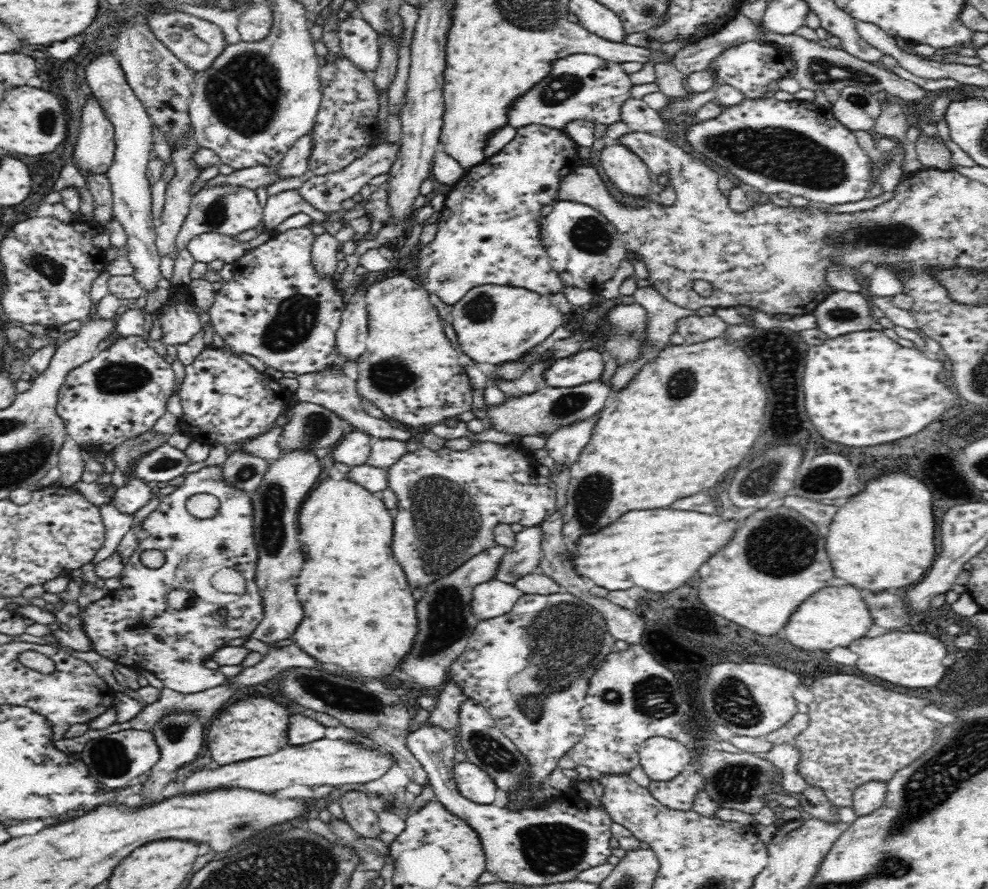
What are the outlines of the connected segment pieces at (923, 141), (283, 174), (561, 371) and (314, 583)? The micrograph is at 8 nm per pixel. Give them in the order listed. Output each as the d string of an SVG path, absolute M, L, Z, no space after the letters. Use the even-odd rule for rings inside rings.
M920 133L917 136L915 148L918 152L918 159L922 164L932 170L950 171L950 162L952 159L952 151L942 136L937 133L928 136L926 133Z
M310 130L294 143L294 146L284 156L284 160L277 165L277 180L306 172L309 169L312 148L314 148L314 133Z
M594 350L554 359L541 376L548 387L568 388L602 376L604 357Z
M326 476L322 478L316 488L310 495L304 499L302 506L299 510L297 518L298 522L298 536L300 540L304 542L306 548L300 549L304 551L302 556L302 570L300 570L300 576L296 580L296 588L298 588L298 594L300 594L300 602L302 602L302 608L304 608L304 620L302 624L298 626L298 630L294 632L294 640L298 646L310 656L318 658L318 662L332 662L332 664L340 664L342 668L346 670L354 670L354 672L360 672L362 676L367 678L381 678L382 676L390 675L396 662L409 652L412 646L414 635L418 630L417 627L417 612L414 598L412 598L412 590L406 582L406 576L400 568L400 564L394 560L392 556L392 526L394 526L394 520L392 520L392 514L390 509L384 504L382 499L378 498L376 494L370 493L365 486L356 480L352 480L352 477L345 476L339 480L332 478L332 476Z

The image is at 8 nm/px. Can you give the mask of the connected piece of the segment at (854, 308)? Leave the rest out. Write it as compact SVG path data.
M832 292L812 312L816 326L829 339L865 331L874 322L868 300L861 293Z

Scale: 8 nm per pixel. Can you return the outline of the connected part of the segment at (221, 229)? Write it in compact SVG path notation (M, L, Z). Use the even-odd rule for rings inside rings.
M230 183L204 186L191 194L189 214L176 238L176 245L182 246L182 252L186 252L184 246L187 247L192 238L204 232L237 236L245 230L256 227L262 218L263 209L255 190Z

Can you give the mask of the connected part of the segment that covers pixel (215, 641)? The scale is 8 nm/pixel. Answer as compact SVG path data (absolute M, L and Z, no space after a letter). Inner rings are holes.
M224 465L205 466L197 472L188 474L172 494L164 496L158 506L139 522L139 528L150 536L144 540L137 540L137 550L128 560L128 564L119 577L124 588L109 591L106 596L90 603L85 615L81 615L81 626L85 625L85 634L91 641L92 649L102 653L115 663L152 671L162 680L165 688L181 694L194 695L206 691L208 688L222 687L226 684L227 678L224 675L217 670L208 670L201 665L201 662L208 659L216 649L223 647L229 640L249 638L263 619L261 597L254 580L258 557L253 535L254 505L252 496L251 492L237 488L230 481L224 479ZM201 493L218 497L220 508L212 518L196 518L187 511L188 498ZM150 549L158 549L166 555L166 564L162 568L150 570L140 566L139 552ZM223 568L234 568L244 577L245 589L242 594L220 592L212 586L212 576ZM176 588L192 592L201 601L190 606L188 610L170 608L165 603L166 594L169 590L176 590Z

